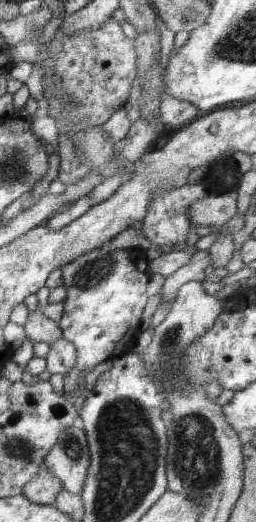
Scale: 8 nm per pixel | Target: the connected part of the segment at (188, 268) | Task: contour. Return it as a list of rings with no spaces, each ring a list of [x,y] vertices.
[[[197,250],[191,253],[188,264],[178,268],[173,276],[166,278],[162,288],[162,303],[160,304],[171,307],[176,301],[177,291],[187,282],[192,280],[202,282],[205,280],[206,268],[212,265],[212,254],[210,250]]]

